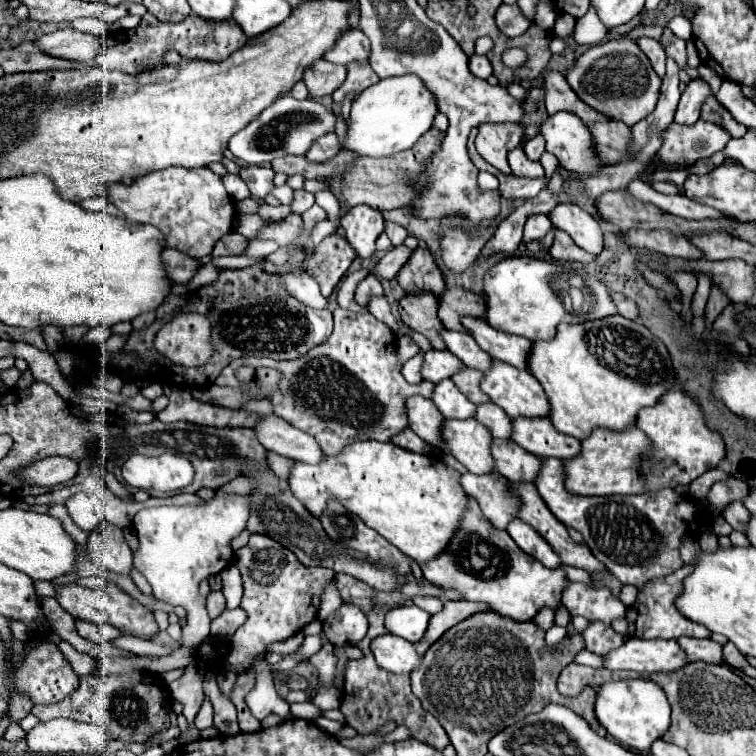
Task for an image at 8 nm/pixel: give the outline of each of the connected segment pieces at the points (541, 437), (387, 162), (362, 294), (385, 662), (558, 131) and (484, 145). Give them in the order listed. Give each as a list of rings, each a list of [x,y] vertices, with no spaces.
[[[517,418],[513,420],[513,440],[527,452],[541,458],[571,460],[579,454],[581,442],[561,434],[551,426],[549,418]]]
[[[431,128],[411,150],[403,150],[403,154],[393,154],[391,158],[359,158],[355,166],[341,176],[341,182],[331,182],[329,186],[333,188],[333,194],[337,200],[343,204],[341,216],[347,214],[353,206],[357,204],[367,204],[379,212],[393,210],[393,208],[403,208],[411,204],[417,196],[417,176],[425,170],[425,164],[431,160],[431,154],[439,150],[441,142],[445,138],[445,132]]]
[[[369,274],[363,282],[359,282],[357,292],[355,292],[355,300],[357,300],[361,306],[367,306],[369,296],[383,296],[381,282],[379,282],[373,274]]]
[[[385,634],[385,636],[375,638],[371,642],[371,650],[375,654],[377,664],[393,674],[409,674],[423,660],[415,652],[415,646],[411,642],[407,642],[399,636],[393,636],[393,634]]]
[[[557,112],[549,116],[541,126],[541,134],[547,140],[547,150],[557,156],[563,170],[595,174],[605,166],[595,152],[591,132],[575,114]]]
[[[481,124],[475,140],[477,152],[499,172],[511,174],[507,154],[521,142],[523,128],[519,124]]]

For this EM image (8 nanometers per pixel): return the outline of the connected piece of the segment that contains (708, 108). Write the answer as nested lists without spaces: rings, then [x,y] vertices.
[[[715,96],[707,98],[707,102],[703,102],[701,118],[703,120],[711,120],[713,124],[723,126],[733,138],[737,138],[737,134],[745,134],[747,132],[747,128],[743,124],[737,124],[737,120],[729,114],[729,110]]]

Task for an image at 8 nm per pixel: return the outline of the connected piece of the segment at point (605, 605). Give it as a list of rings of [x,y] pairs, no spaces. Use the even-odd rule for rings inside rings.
[[[571,582],[563,590],[563,604],[571,616],[585,616],[591,622],[603,622],[605,626],[611,626],[617,618],[625,618],[627,610],[627,606],[605,586],[587,586],[579,582]]]

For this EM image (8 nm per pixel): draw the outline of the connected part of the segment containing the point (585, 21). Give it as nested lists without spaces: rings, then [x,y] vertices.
[[[590,6],[588,12],[577,19],[573,38],[580,45],[594,46],[605,40],[607,32],[595,9]]]

